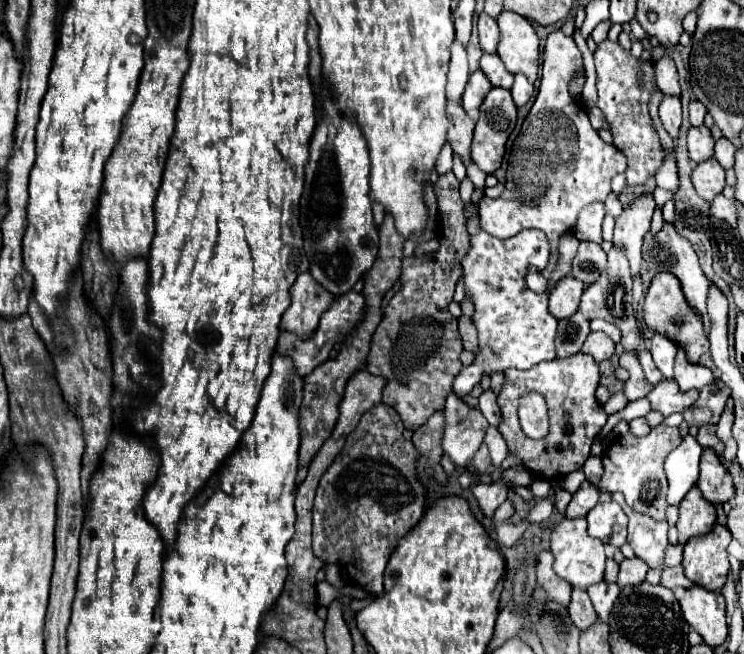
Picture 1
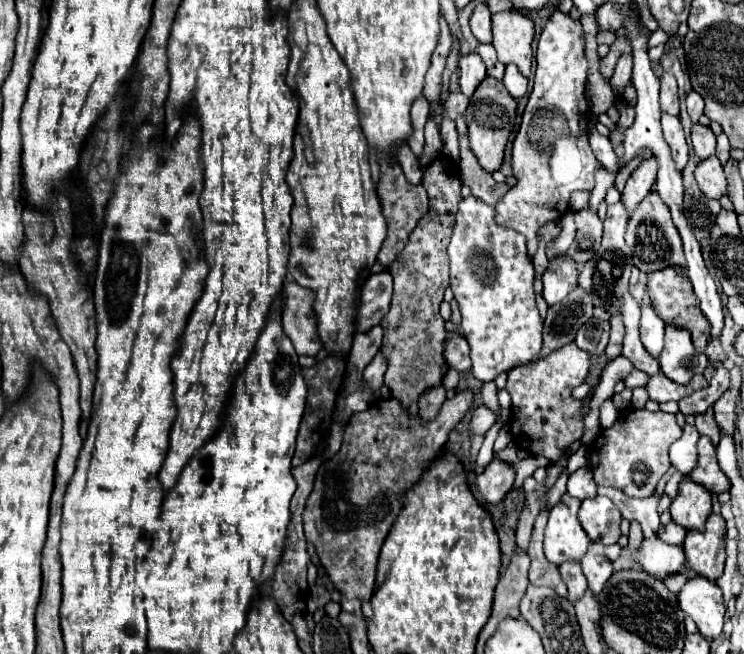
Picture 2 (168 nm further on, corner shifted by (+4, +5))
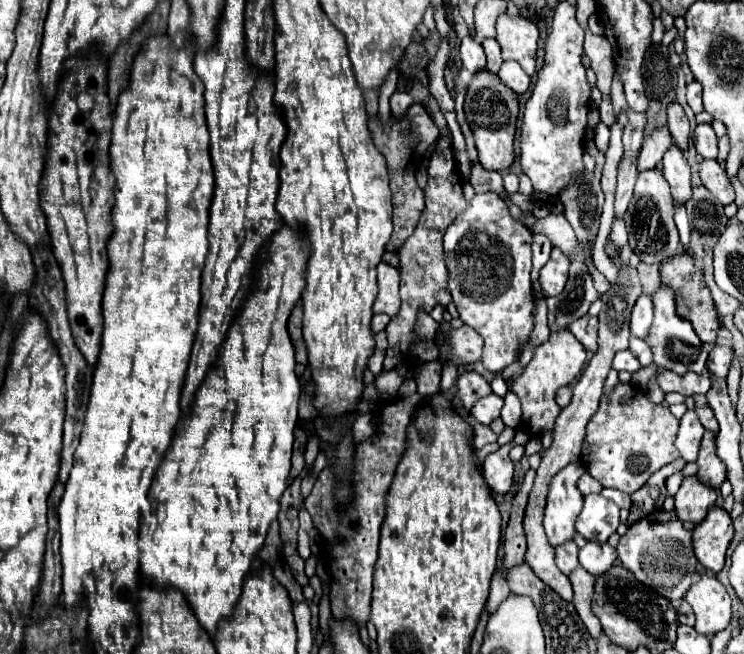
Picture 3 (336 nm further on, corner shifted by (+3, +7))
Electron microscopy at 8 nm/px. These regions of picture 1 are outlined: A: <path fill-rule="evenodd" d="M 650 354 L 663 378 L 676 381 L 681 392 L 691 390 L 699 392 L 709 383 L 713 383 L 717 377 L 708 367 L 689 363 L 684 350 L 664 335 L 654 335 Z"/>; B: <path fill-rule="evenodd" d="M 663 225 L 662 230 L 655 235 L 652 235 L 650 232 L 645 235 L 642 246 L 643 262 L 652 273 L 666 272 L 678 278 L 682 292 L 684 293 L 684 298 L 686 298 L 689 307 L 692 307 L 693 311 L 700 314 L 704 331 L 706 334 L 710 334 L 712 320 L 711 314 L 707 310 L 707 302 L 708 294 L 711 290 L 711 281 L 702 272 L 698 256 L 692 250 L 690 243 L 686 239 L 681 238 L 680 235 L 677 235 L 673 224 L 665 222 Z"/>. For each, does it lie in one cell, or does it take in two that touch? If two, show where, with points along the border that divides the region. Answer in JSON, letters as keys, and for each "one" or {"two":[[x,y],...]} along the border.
{"A":{"two":[[678,347],[674,358],[673,379]]},"B":"one"}

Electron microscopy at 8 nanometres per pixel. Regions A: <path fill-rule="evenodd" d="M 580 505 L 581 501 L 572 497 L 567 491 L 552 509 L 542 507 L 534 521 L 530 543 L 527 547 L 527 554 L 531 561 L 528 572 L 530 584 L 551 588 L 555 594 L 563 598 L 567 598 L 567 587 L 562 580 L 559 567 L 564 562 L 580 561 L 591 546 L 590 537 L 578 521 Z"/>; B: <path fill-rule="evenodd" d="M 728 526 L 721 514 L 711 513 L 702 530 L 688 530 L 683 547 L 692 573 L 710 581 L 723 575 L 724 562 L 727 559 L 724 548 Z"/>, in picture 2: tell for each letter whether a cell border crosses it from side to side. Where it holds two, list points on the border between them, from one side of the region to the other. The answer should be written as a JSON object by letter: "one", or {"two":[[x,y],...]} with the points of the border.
{"A":{"two":[[549,509],[542,533],[542,550],[545,556],[558,567]]},"B":"one"}

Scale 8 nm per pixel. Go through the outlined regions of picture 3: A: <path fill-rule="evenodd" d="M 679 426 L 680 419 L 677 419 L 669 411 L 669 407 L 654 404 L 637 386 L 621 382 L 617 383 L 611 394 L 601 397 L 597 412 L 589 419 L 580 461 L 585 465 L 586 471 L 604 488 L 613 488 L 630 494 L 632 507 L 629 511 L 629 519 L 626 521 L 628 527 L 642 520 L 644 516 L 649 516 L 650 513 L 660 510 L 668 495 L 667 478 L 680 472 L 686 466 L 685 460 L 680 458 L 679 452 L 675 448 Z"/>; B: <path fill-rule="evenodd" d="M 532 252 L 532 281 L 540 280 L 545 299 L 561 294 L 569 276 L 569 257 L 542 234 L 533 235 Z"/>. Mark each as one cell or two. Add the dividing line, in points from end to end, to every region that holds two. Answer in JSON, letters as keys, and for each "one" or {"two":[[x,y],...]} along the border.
{"A":{"two":[[679,458],[677,457],[669,463],[662,465],[630,495]]},"B":{"two":[[553,246],[548,259],[539,268],[538,278]]}}

